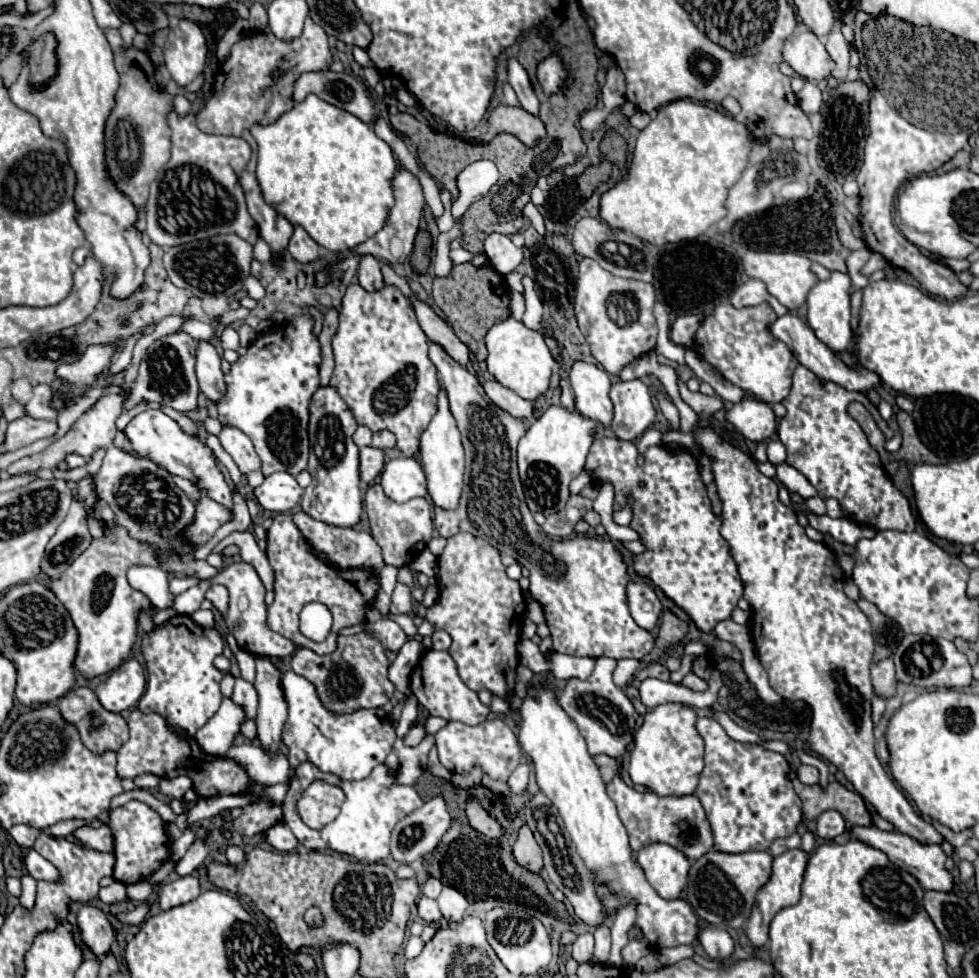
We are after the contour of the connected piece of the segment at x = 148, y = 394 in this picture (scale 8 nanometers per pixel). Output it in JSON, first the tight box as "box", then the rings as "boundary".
{"box":[125,332,199,412],"boundary":[[[175,332],[153,342],[139,364],[137,384],[131,390],[131,396],[125,402],[125,408],[133,408],[145,398],[149,402],[159,402],[181,412],[195,410],[197,394],[199,394],[199,384],[195,378],[195,344],[197,342],[185,332]]]}

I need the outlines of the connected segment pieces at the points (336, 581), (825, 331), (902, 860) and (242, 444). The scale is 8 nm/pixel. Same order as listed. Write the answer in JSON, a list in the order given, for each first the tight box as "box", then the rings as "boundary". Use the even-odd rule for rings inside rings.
[{"box":[267,514,379,654],"boundary":[[[277,514],[273,518],[273,524],[267,532],[267,556],[269,556],[269,564],[273,566],[275,570],[275,602],[269,606],[269,626],[279,632],[281,636],[285,636],[287,640],[291,640],[295,646],[305,646],[317,654],[331,654],[335,652],[335,646],[337,646],[337,634],[341,628],[347,628],[347,626],[355,626],[355,624],[361,624],[367,620],[367,608],[375,602],[377,598],[377,592],[379,592],[379,580],[375,576],[375,572],[367,566],[359,566],[359,568],[347,568],[347,570],[341,570],[337,566],[331,566],[327,562],[323,562],[315,552],[313,552],[313,546],[305,540],[305,536],[299,532],[297,524],[293,522],[293,516],[291,514]],[[309,602],[321,602],[325,604],[331,614],[333,614],[333,628],[331,628],[331,634],[323,640],[323,642],[313,642],[309,638],[305,638],[301,632],[299,632],[299,612],[305,604]]]},{"box":[807,272,853,352],"boundary":[[[831,272],[831,278],[825,282],[817,282],[809,294],[807,294],[807,322],[813,328],[815,336],[825,342],[833,352],[843,352],[849,348],[849,342],[853,338],[851,332],[851,278],[847,272]]]},{"box":[851,826,953,892],"boundary":[[[851,826],[851,836],[871,848],[877,848],[881,852],[887,854],[887,858],[901,870],[909,872],[911,876],[915,876],[919,880],[919,884],[927,890],[941,890],[941,892],[949,892],[953,878],[951,874],[945,870],[945,854],[939,846],[923,846],[917,840],[899,834],[899,832],[883,832],[877,826]]]},{"box":[217,426,265,488],"boundary":[[[223,426],[217,438],[219,438],[221,446],[229,452],[229,456],[235,460],[239,470],[243,474],[247,474],[249,486],[257,488],[265,478],[259,472],[259,456],[255,456],[251,440],[235,426]]]}]

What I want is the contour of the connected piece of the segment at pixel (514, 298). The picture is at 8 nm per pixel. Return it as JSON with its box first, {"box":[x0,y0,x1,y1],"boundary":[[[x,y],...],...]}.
{"box":[511,292,525,320],"boundary":[[[511,292],[511,316],[515,318],[515,320],[521,320],[521,316],[523,316],[523,312],[525,312],[525,298],[519,294],[519,292]]]}

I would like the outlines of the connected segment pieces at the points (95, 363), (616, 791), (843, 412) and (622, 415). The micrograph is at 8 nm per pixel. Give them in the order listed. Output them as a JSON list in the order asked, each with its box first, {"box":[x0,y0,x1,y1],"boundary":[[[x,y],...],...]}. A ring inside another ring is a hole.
[{"box":[59,346,115,388],"boundary":[[[91,346],[85,350],[85,354],[81,356],[81,360],[77,360],[75,364],[61,364],[59,366],[59,376],[63,380],[67,380],[65,384],[69,388],[87,388],[93,384],[95,376],[101,374],[105,370],[105,366],[111,364],[115,348],[113,346]]]},{"box":[606,774,713,860],"boundary":[[[617,774],[611,782],[606,784],[606,792],[609,798],[617,804],[619,816],[627,828],[629,842],[633,848],[633,854],[637,854],[643,846],[651,842],[665,842],[673,848],[679,848],[689,860],[697,860],[703,856],[703,852],[709,852],[713,848],[713,834],[711,828],[703,816],[703,808],[695,796],[655,796],[647,790],[637,790],[633,786],[627,786],[620,774]],[[687,832],[693,832],[689,836]]]},{"box":[777,364,917,532],"boundary":[[[799,364],[793,374],[791,392],[781,402],[787,408],[787,414],[777,424],[777,438],[787,448],[787,464],[811,482],[819,498],[835,498],[841,504],[843,516],[851,522],[875,530],[913,532],[917,518],[909,500],[895,488],[883,470],[877,450],[871,448],[861,426],[847,414],[847,404],[853,400],[861,402],[871,412],[879,430],[885,434],[885,440],[891,440],[893,430],[865,394],[847,392],[837,384],[821,382],[811,370]]]},{"box":[611,380,657,442],"boundary":[[[643,380],[615,382],[611,386],[611,402],[615,406],[611,430],[619,440],[635,442],[645,430],[653,428],[657,412]]]}]

